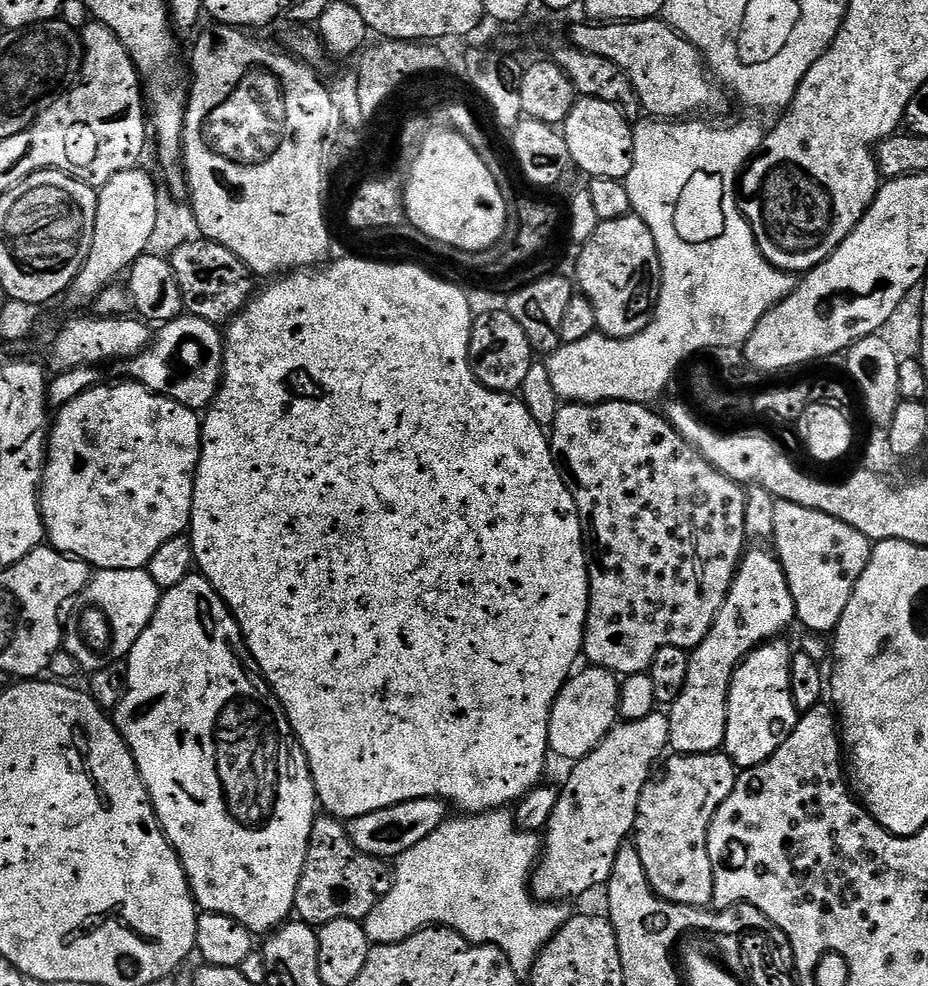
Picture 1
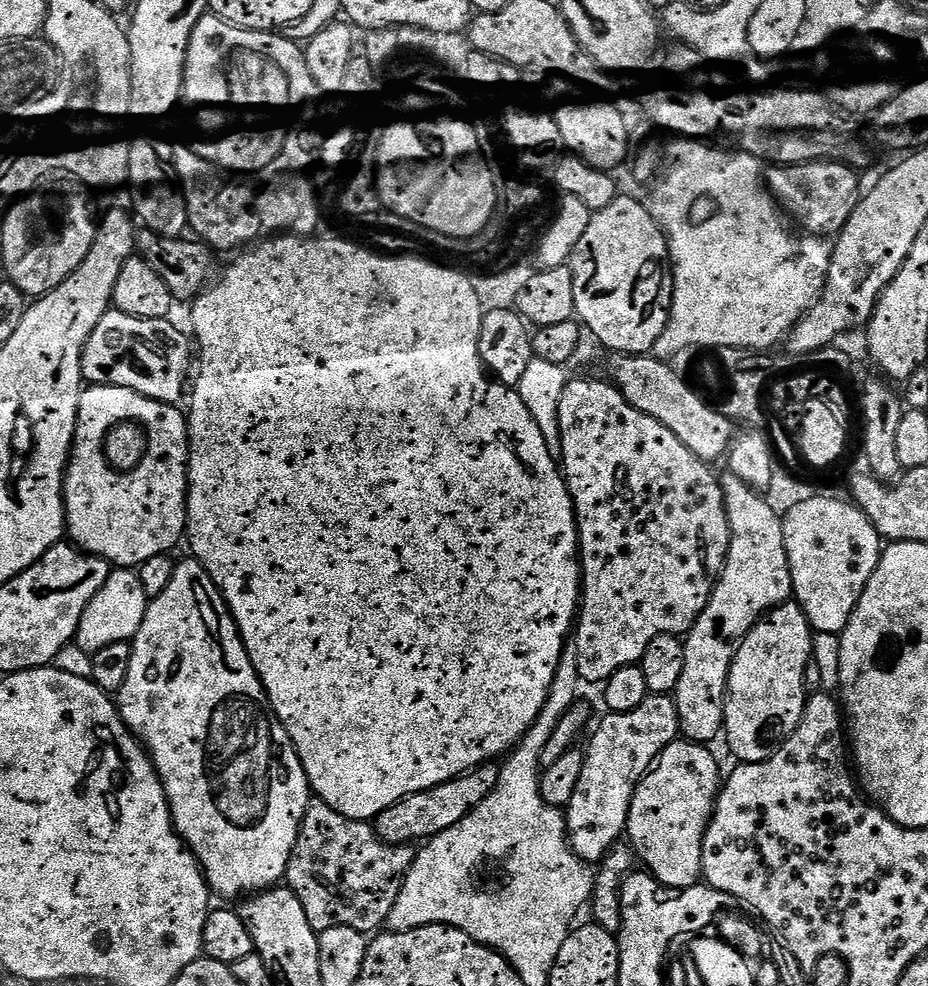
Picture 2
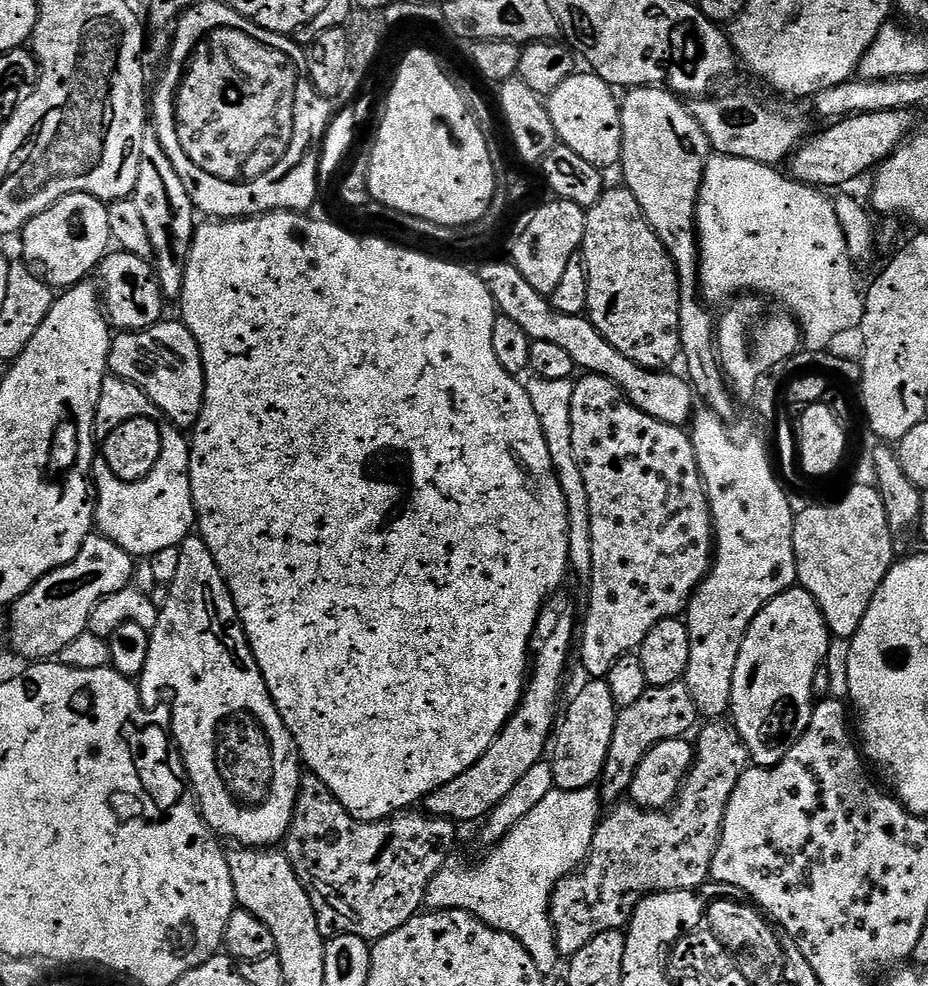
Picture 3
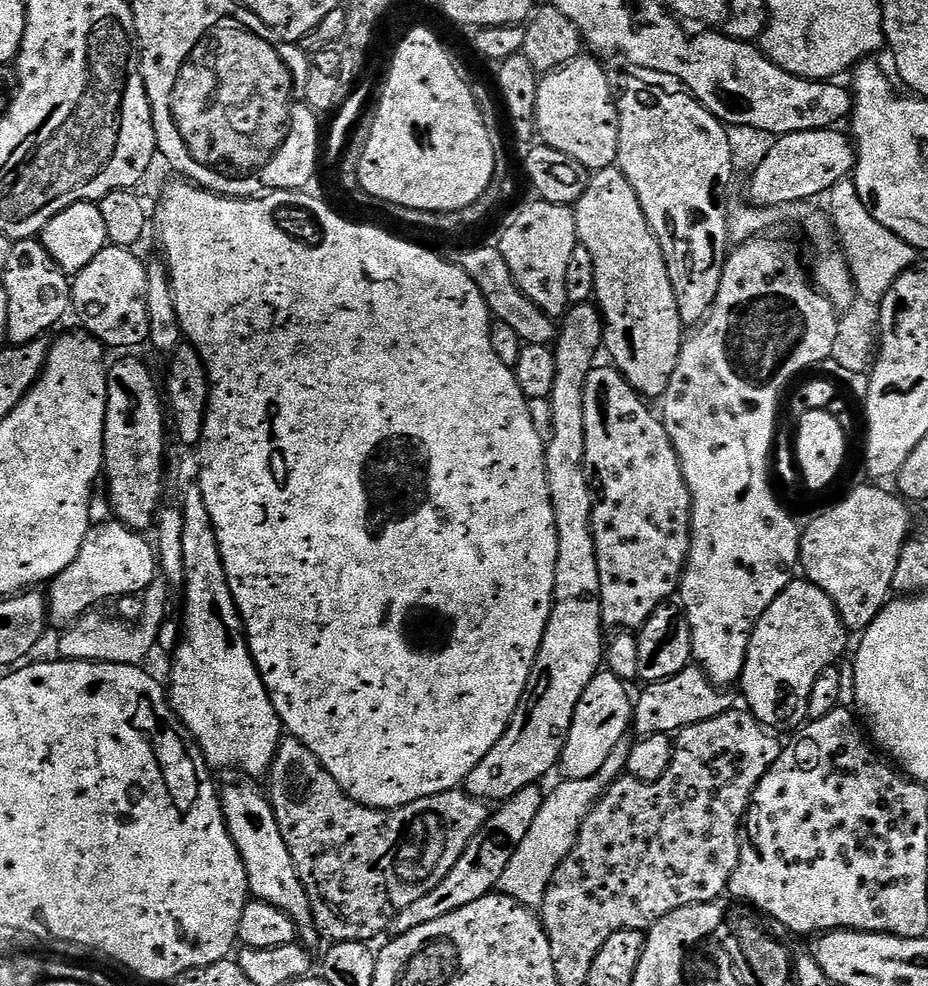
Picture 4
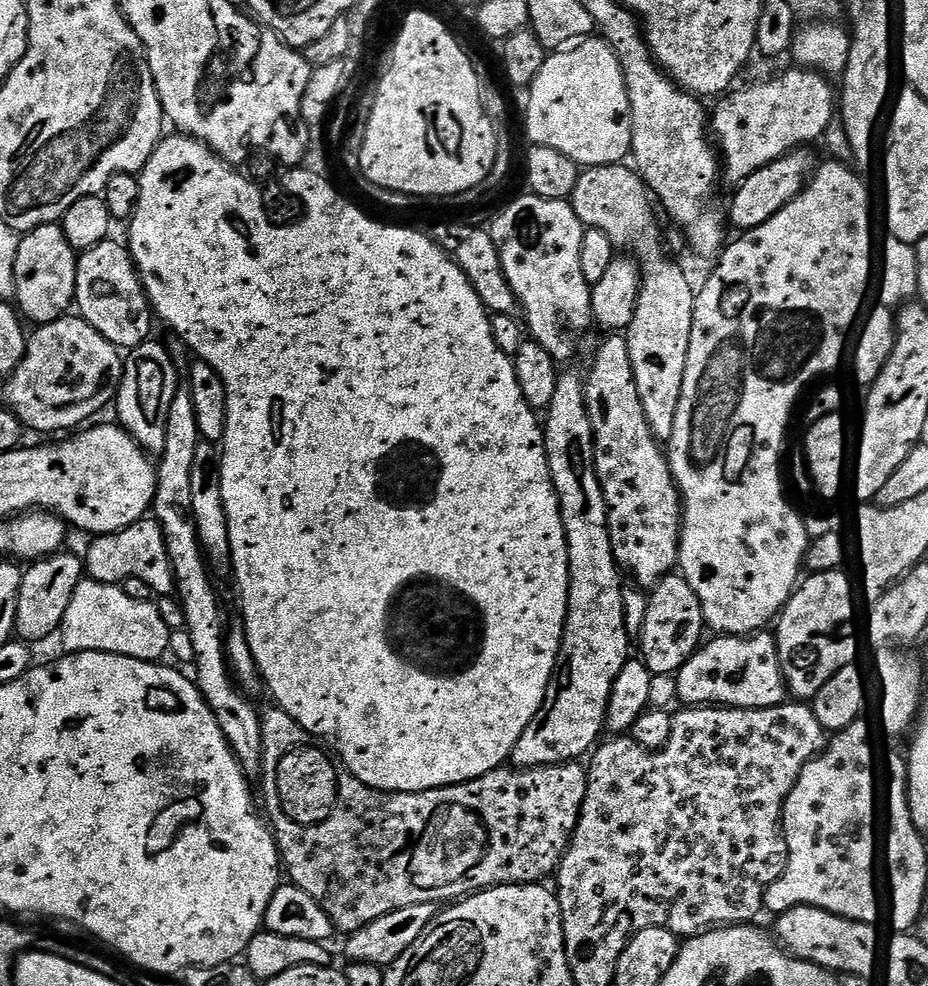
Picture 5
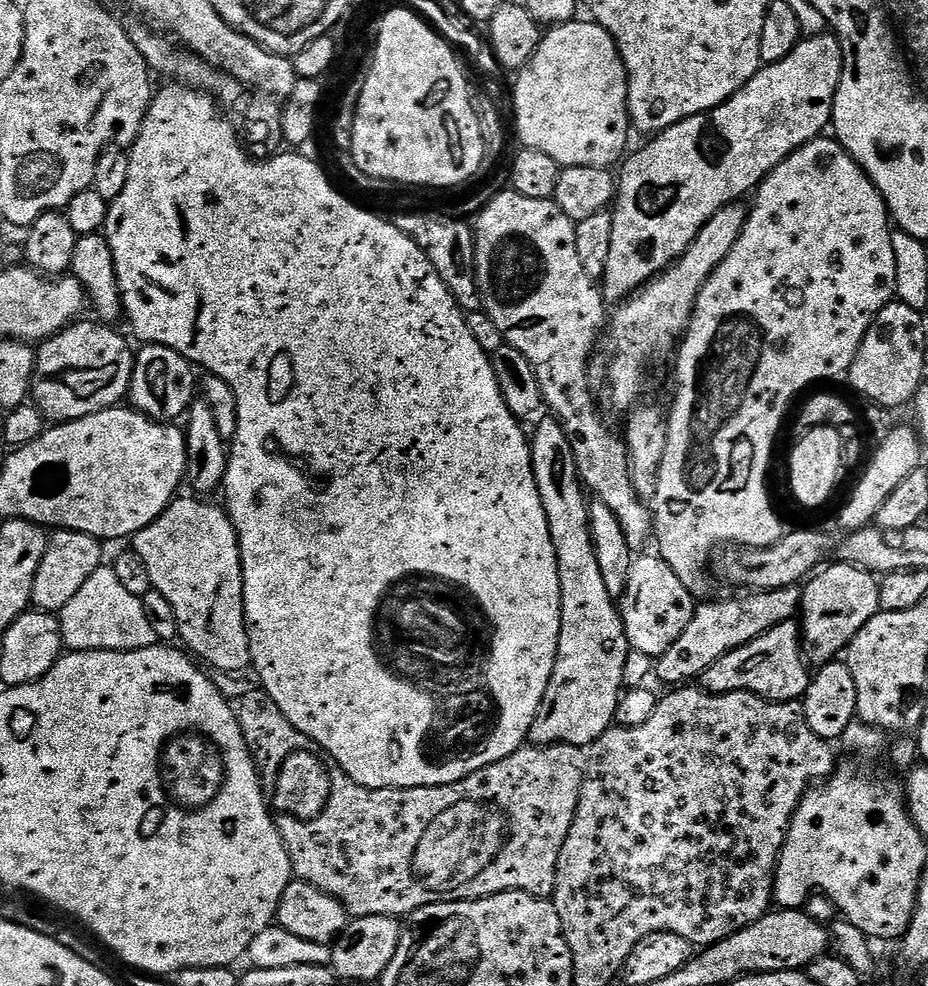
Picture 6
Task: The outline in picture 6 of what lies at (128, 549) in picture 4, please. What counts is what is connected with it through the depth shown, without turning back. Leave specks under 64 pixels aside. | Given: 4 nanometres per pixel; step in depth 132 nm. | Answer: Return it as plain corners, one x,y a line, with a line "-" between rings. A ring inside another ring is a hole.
183,498
173,500
157,520
150,522
150,526
146,526
131,537
130,548
138,554
138,558
142,558
150,574
153,589
160,592
162,598
170,602
170,606
174,606
174,618
178,618
180,631
179,643
189,644
184,646
190,649
191,655
197,661
203,662
209,669
240,672
244,667
247,669
251,665
252,655
244,617
244,579
238,534
227,511
219,503
208,504
212,502
204,498
192,499
196,500
183,500
-
212,624
216,628
224,624
224,632
212,632

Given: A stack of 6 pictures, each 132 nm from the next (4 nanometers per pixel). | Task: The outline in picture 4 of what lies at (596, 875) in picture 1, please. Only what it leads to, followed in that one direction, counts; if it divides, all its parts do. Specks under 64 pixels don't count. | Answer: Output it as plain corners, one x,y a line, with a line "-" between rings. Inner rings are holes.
690,666
669,680
657,680
649,683
648,688
634,700
632,722
637,737
659,736
661,734
676,734
680,729
688,728
710,718
718,718
724,712
733,711
734,704
727,696
727,691
721,690
712,683
704,669

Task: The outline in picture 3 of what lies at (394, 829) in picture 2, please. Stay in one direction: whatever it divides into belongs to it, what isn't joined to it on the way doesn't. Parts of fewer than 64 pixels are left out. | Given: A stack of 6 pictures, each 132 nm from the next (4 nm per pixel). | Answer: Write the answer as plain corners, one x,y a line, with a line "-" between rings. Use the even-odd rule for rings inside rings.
559,596
541,612
536,629
532,631
534,659
531,661
530,675
527,677
524,695
520,698
516,713
506,722
490,750
486,750
486,754
478,758
478,762
474,762
470,770
462,770
462,774
450,778
446,786
438,786
438,790
424,797
422,808
428,815
441,816
443,820
453,822
483,821
494,810
494,806
504,803
506,794
514,791
518,782
522,782
522,778
530,774
530,768
545,759
550,737
558,724
560,687
564,684
564,671
568,668
568,659
571,656
573,659
574,645
578,640
578,612
576,616
576,608
570,597

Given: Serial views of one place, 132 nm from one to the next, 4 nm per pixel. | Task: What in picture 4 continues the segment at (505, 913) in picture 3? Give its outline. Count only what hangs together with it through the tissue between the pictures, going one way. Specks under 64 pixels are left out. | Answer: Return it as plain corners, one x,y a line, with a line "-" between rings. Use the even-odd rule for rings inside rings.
628,742
614,746
614,750
610,750
610,758
606,758
606,766
602,766
598,774
581,780
561,779
560,785
552,793
549,791
545,795
542,810
538,810
538,818
534,818
534,826
530,826
526,838
522,838
522,846
514,850
514,858
510,858
510,866
506,866
502,874
499,887
503,895
514,897
530,909
539,909
554,878
554,870
558,870
558,866
576,845
586,814
590,814
590,810
600,801
600,795
615,780
625,775
631,749
632,744

